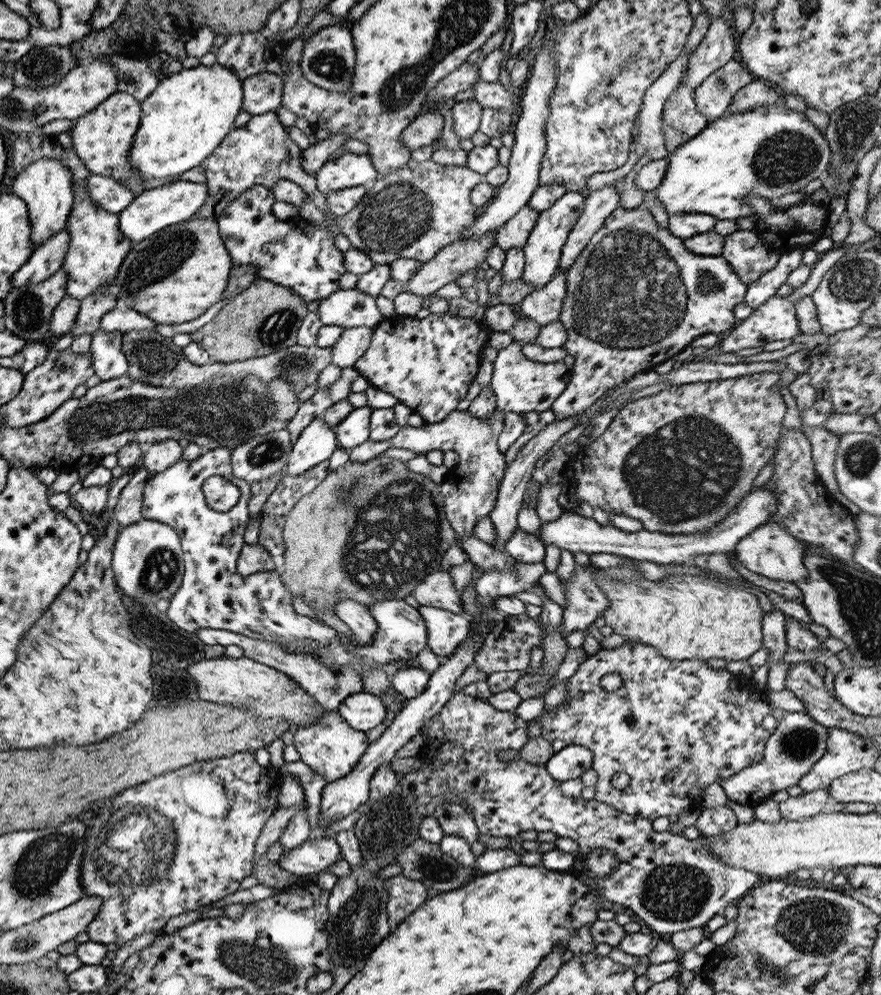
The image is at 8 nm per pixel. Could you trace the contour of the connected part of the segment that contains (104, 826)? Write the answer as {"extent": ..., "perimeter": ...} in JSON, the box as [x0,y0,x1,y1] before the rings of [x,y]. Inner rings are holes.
{"extent":[82,752,281,946],"perimeter":[[[238,752],[230,757],[176,768],[114,796],[98,810],[96,820],[90,822],[92,828],[84,843],[82,890],[87,896],[102,898],[103,902],[96,918],[85,930],[89,940],[124,946],[141,934],[159,934],[173,916],[198,910],[237,892],[242,879],[252,874],[256,839],[266,820],[278,808],[281,778],[279,768],[259,766],[254,752]]]}

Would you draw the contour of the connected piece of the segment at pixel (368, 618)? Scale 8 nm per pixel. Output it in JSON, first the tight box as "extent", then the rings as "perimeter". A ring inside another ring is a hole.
{"extent":[335,599,377,648],"perimeter":[[[340,599],[337,600],[335,612],[352,631],[353,640],[358,648],[372,644],[377,623],[368,608],[352,599]]]}

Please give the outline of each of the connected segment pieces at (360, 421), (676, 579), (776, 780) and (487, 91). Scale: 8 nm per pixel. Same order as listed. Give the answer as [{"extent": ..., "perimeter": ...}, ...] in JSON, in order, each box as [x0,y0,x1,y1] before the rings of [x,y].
[{"extent":[335,406,373,449],"perimeter":[[[369,406],[355,408],[353,412],[335,428],[338,444],[343,449],[351,449],[370,438],[370,420],[373,409]]]},{"extent":[591,568,763,661],"perimeter":[[[598,568],[591,572],[597,587],[609,600],[606,626],[628,641],[654,646],[668,660],[724,659],[743,661],[762,648],[763,610],[752,592],[688,574],[668,574],[660,580],[617,583]]]},{"extent":[721,709,829,808],"perimeter":[[[778,709],[774,710],[773,715],[778,725],[765,744],[764,758],[758,764],[752,764],[721,782],[729,800],[753,808],[770,799],[775,792],[798,784],[824,756],[829,727],[822,726],[804,711],[788,712]]]},{"extent":[473,79,521,120],"perimeter":[[[479,79],[473,84],[474,98],[483,108],[506,109],[512,113],[514,120],[521,111],[520,93],[506,91],[502,83],[489,83]]]}]

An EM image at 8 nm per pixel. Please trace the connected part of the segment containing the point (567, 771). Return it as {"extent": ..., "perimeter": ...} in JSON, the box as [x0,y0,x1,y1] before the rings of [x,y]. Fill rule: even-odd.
{"extent":[545,745,594,782],"perimeter":[[[567,745],[561,752],[555,752],[546,762],[545,768],[555,781],[564,782],[572,778],[580,778],[583,772],[592,769],[592,762],[594,755],[588,748]]]}

